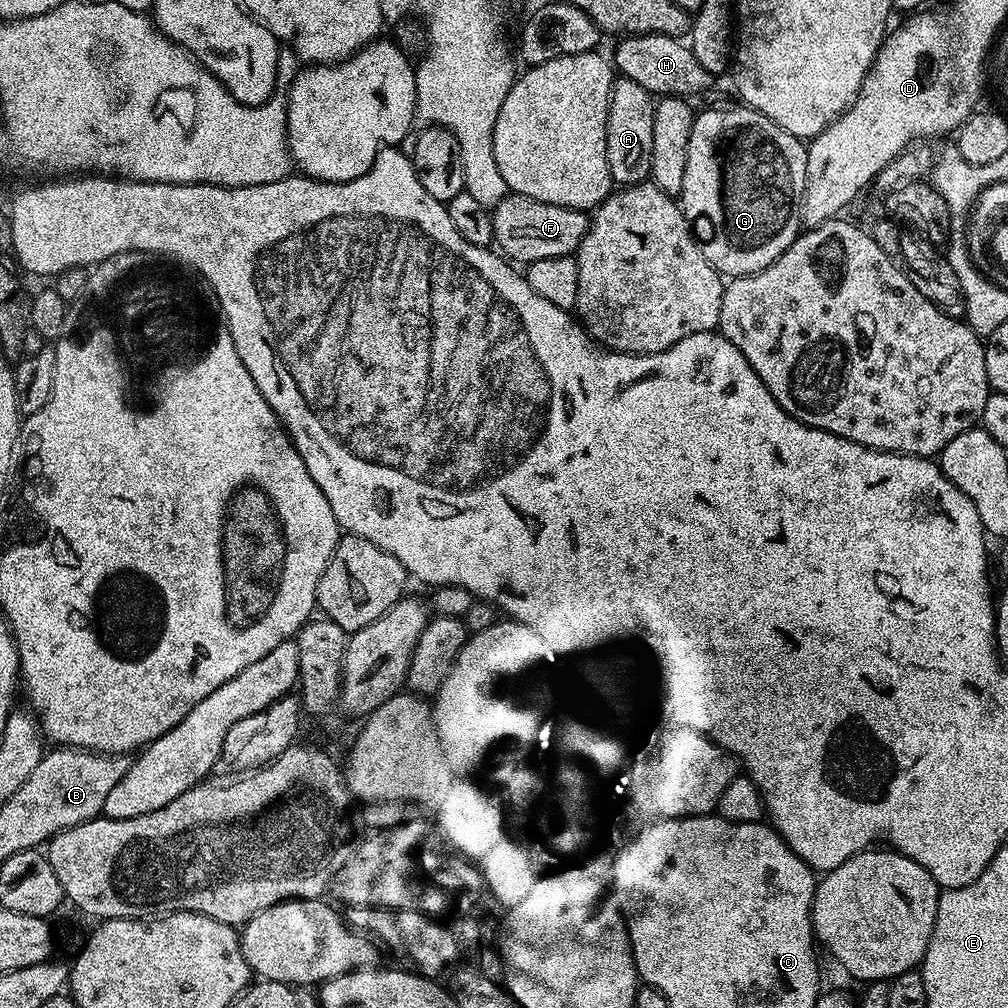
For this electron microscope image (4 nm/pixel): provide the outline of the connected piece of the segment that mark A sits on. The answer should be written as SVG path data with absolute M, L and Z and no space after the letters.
M621 75L613 79L606 122L606 162L617 185L643 184L651 177L655 109L653 93L638 86L638 82Z

